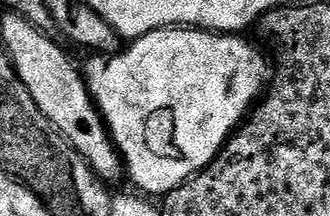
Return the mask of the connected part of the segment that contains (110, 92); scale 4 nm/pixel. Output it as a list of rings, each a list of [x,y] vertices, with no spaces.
[[[173,27],[137,37],[129,44],[132,45],[129,49],[128,46],[121,48],[120,52],[109,57],[89,56],[88,66],[82,69],[88,92],[120,153],[127,180],[132,180],[141,189],[137,189],[141,194],[169,193],[201,173],[220,154],[229,137],[261,100],[270,81],[270,61],[246,38],[207,29]]]

